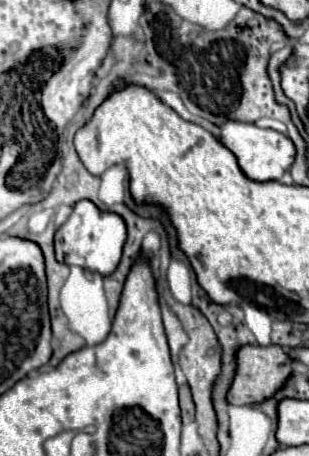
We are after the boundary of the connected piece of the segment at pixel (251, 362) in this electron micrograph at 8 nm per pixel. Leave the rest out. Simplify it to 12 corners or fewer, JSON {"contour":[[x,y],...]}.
{"contour":[[279,345],[235,351],[229,405],[271,397],[291,375]]}

